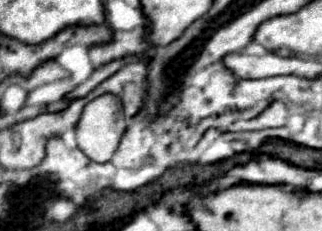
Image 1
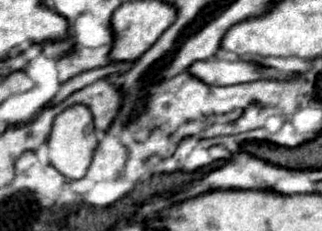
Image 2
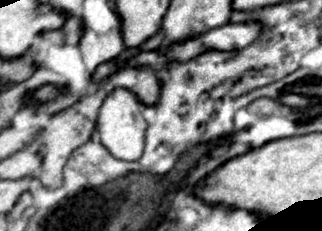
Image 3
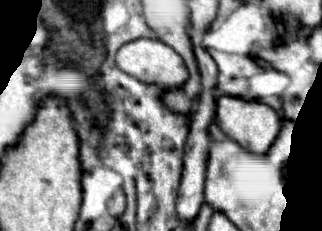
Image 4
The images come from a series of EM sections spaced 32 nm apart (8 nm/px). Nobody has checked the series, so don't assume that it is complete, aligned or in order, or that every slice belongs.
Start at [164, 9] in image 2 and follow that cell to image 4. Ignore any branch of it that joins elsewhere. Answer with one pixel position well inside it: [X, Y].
[250, 124]

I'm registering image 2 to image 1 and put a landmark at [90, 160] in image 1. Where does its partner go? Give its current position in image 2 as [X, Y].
[64, 178]

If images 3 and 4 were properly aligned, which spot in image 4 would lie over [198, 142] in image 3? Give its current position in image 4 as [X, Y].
[108, 128]

